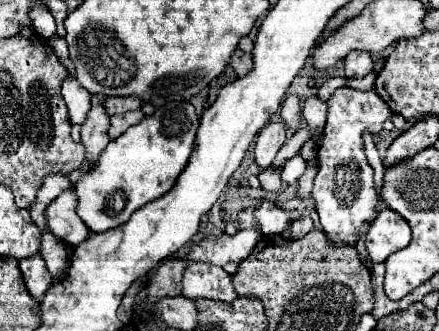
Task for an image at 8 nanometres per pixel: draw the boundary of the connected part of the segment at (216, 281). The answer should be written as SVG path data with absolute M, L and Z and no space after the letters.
M190 263L184 269L182 285L184 285L182 295L186 295L188 299L206 297L230 303L236 297L230 275L224 269L214 267L210 263Z

